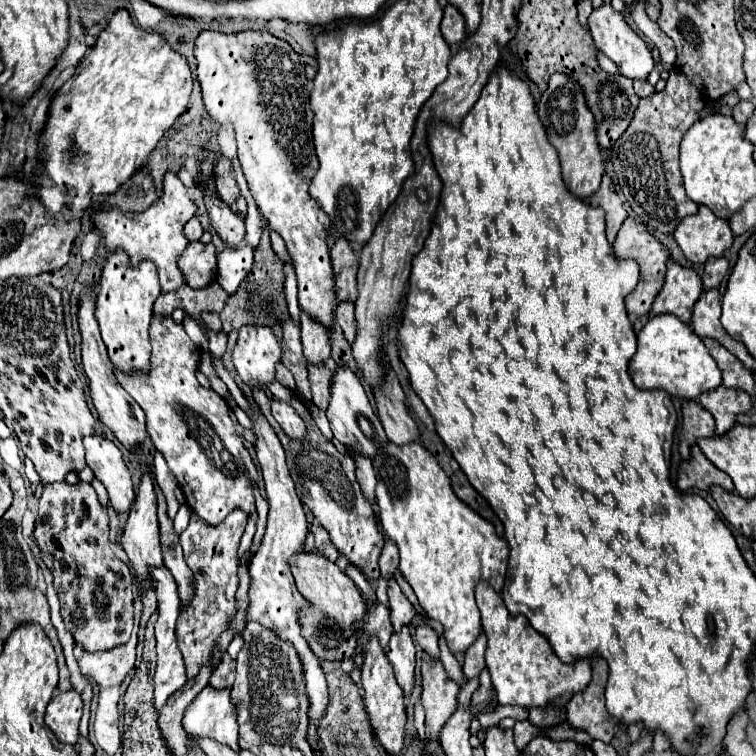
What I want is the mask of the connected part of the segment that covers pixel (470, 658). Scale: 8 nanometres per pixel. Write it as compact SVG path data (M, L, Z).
M481 632L477 640L471 644L471 648L465 650L465 662L463 662L463 674L465 678L475 678L485 668L485 634Z

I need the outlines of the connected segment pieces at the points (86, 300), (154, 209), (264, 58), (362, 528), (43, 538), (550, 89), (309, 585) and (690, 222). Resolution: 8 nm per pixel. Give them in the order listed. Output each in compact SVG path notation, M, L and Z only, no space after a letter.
M83 292L81 302L79 302L79 328L81 328L81 338L83 338L83 368L85 374L89 378L89 388L91 388L91 400L93 406L99 414L99 420L113 432L113 436L127 448L127 450L135 450L139 444L143 444L147 432L145 432L145 414L139 408L139 404L135 404L135 400L131 400L131 396L127 396L127 392L119 386L119 382L115 380L115 374L111 372L113 364L107 356L105 344L99 336L99 326L95 320L95 294Z
M167 172L163 178L163 194L157 198L157 202L147 208L141 214L125 214L121 210L109 210L109 212L93 212L93 224L99 228L99 232L105 238L107 252L113 252L115 248L121 248L131 258L131 264L139 264L141 260L155 262L159 270L159 280L163 292L177 290L183 286L183 274L177 268L177 256L187 248L189 240L185 238L183 226L187 220L191 220L197 212L195 202L189 198L187 188L177 178L177 174Z
M201 32L195 42L197 58L197 78L203 90L203 102L209 116L223 124L231 122L237 138L237 154L247 178L251 196L255 198L259 212L267 220L267 226L285 240L285 246L295 262L297 286L299 286L299 306L323 320L327 328L333 326L335 310L335 292L333 292L333 268L327 246L327 232L317 218L319 206L309 194L309 180L317 172L317 154L311 140L311 122L313 112L309 108L311 82L305 78L305 64L293 48L271 36L269 32L239 32L239 34L221 34L221 32Z
M253 388L253 398L255 402L261 406L261 412L265 414L265 418L271 422L271 426L275 428L275 432L281 436L281 444L287 452L287 466L291 472L291 478L295 480L295 490L297 496L301 498L303 506L307 506L315 520L329 532L331 542L335 544L335 548L347 556L351 560L353 566L357 566L367 578L377 580L379 578L379 554L383 550L383 536L377 528L377 520L373 514L373 508L369 504L369 500L363 496L361 486L355 478L355 464L349 456L341 454L331 440L327 440L321 430L317 428L317 424L313 422L307 406L299 400L299 396L293 392L293 406L297 410L297 414L303 418L305 426L307 426L307 436L301 440L291 440L281 426L275 422L275 418L271 416L269 410L269 398L265 394L263 388Z
M45 484L33 538L41 550L61 602L65 628L87 652L103 652L125 644L133 630L133 576L111 550L107 508L99 504L91 484Z
M553 74L549 78L547 90L541 94L537 108L539 108L539 118L547 128L547 138L559 152L565 186L577 198L583 198L583 200L591 198L601 184L605 162L601 156L601 148L597 144L597 132L595 132L597 124L591 110L587 108L583 88L567 74Z
M303 550L301 554L291 556L289 558L289 566L291 566L293 578L295 578L297 590L309 602L307 608L299 610L299 626L303 630L303 638L307 640L309 648L321 660L343 660L343 658L349 658L355 652L355 642L357 642L355 628L357 628L357 620L363 620L363 616L367 612L367 606L361 600L359 588L353 584L353 580L347 574L343 574L333 562L329 562L327 558L323 558L317 550L311 550L311 552Z
M699 206L699 212L697 214L685 216L679 222L679 226L675 228L673 238L679 244L679 248L685 254L685 258L689 262L695 262L695 264L703 264L709 256L725 256L725 252L733 244L733 234L731 234L731 228L729 228L727 220L717 218L707 206Z

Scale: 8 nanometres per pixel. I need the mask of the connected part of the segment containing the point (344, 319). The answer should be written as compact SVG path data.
M339 304L335 310L335 320L343 328L343 334L347 342L351 344L357 336L357 324L355 324L355 304Z

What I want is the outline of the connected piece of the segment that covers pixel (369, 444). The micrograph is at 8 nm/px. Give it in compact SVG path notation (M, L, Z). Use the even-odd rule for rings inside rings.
M339 364L335 374L333 374L333 380L331 380L331 398L329 398L329 408L327 408L327 418L329 418L329 424L331 424L331 430L333 430L333 436L341 442L341 444L347 444L347 446L353 446L357 452L361 452L363 456L371 458L375 456L375 452L379 450L379 446L383 446L387 442L387 436L385 436L385 430L375 414L375 410L371 408L371 402L363 390L363 384L359 382L357 374L347 368L345 364ZM363 414L371 420L373 428L375 428L375 438L367 438L361 428L359 428L359 422L357 422L357 416Z

